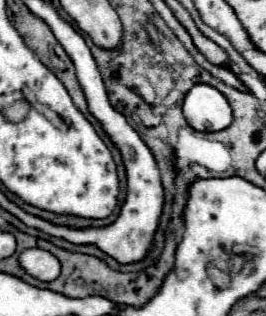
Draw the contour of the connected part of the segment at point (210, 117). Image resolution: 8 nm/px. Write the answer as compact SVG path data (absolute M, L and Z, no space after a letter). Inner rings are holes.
M194 84L182 104L184 118L198 132L224 130L232 122L228 100L210 84Z

